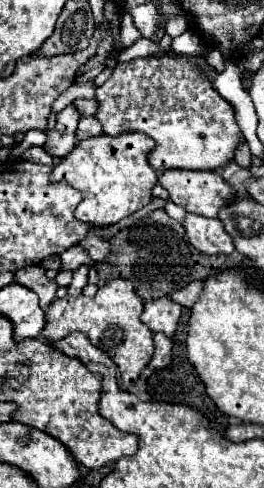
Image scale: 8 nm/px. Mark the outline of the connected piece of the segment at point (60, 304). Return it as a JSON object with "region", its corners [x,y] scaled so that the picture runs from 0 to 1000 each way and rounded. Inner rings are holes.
{"region":[[[428,572],[390,588],[375,588],[360,609],[254,605],[239,613],[208,613],[170,637],[178,662],[155,678],[155,691],[208,703],[284,678],[322,682],[360,711],[390,715],[428,736],[428,744],[458,764],[458,785],[489,793],[527,777],[534,760],[557,752],[564,732],[580,723],[580,682],[564,678],[557,666],[534,662],[527,654],[534,641],[542,641],[542,613],[519,609],[504,580],[473,572]]]}

